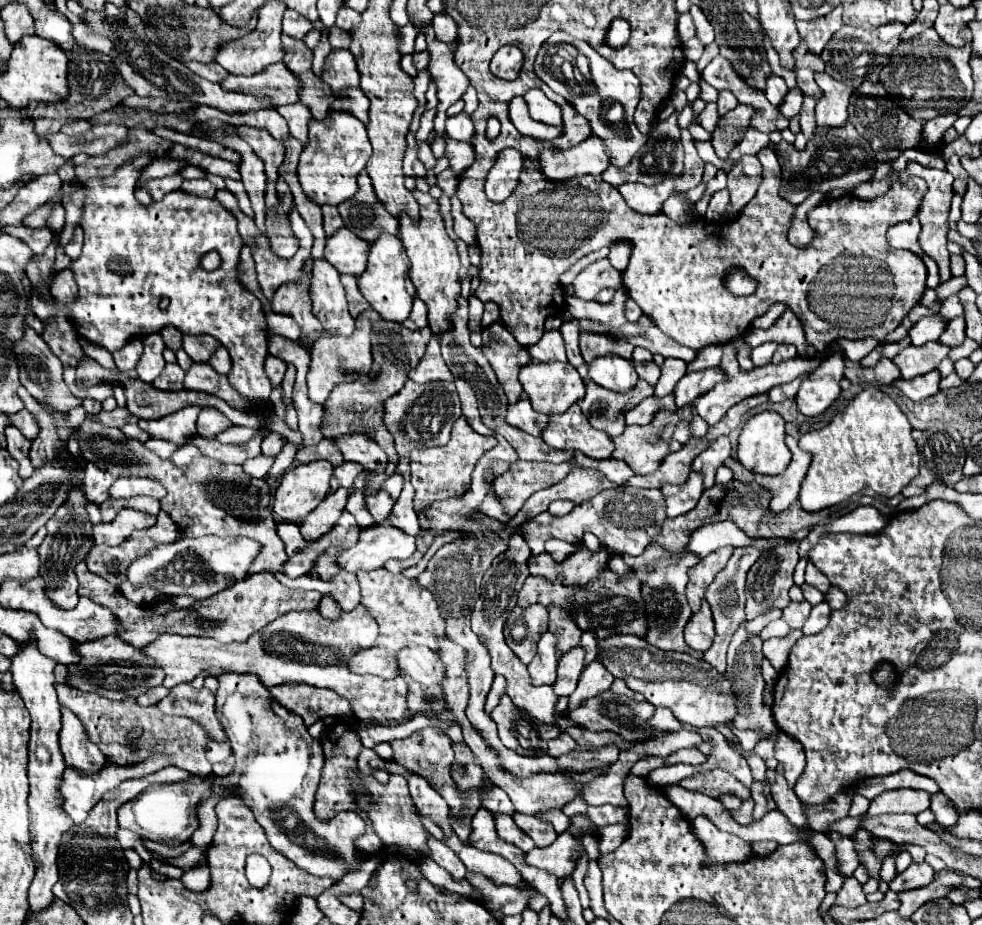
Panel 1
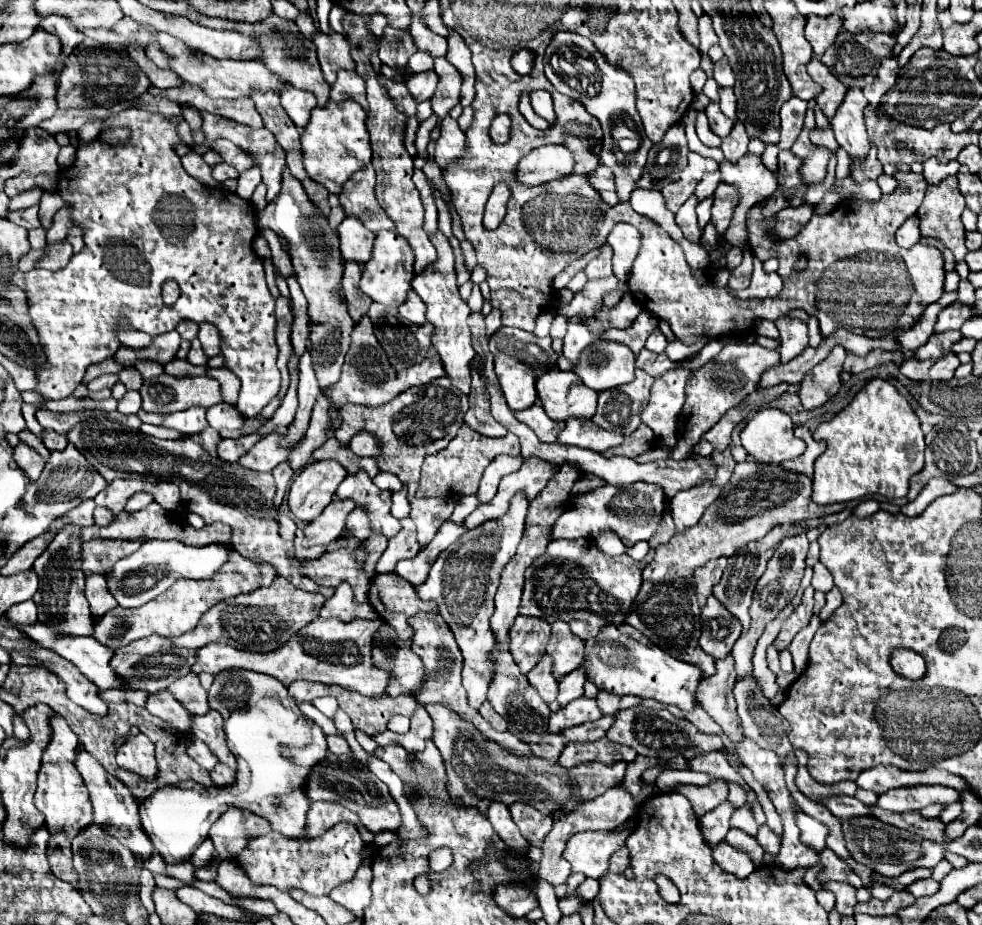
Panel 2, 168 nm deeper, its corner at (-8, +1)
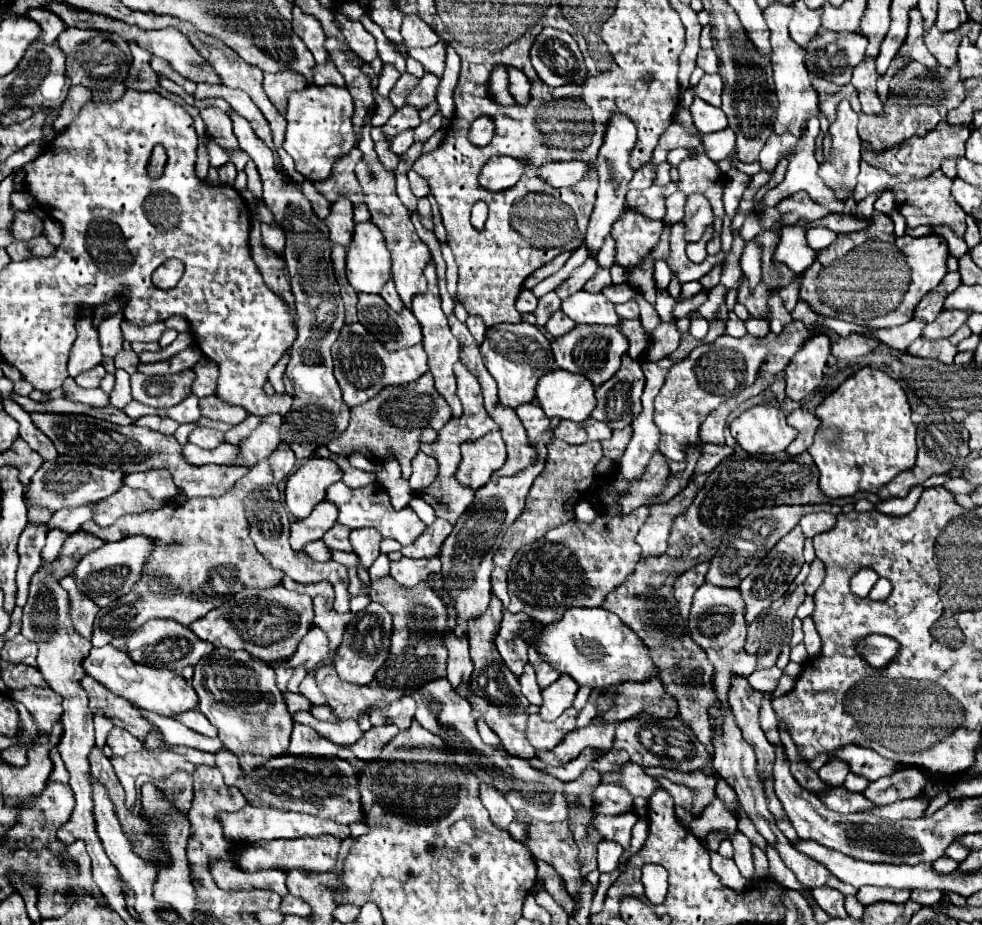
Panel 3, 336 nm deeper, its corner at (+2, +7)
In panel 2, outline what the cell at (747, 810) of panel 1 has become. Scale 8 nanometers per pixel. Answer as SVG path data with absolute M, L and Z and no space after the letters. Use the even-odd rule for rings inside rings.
M726 801L722 805L718 805L716 809L708 811L702 819L700 819L700 831L702 831L702 837L706 839L706 843L710 847L714 847L716 843L724 841L724 835L728 833L728 821L730 821L730 815L734 813L734 807Z

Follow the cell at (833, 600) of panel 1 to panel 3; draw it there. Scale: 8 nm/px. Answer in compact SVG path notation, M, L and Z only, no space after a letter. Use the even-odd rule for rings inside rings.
M806 617L806 619L802 619L802 623L804 623L804 645L808 649L808 655L810 657L820 655L820 637L814 629L814 619Z

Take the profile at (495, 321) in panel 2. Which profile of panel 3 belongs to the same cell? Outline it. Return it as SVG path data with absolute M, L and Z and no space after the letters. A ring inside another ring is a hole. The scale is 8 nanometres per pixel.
M468 315L468 319L466 319L466 327L468 327L470 333L474 335L474 339L476 339L478 343L482 343L482 337L484 337L484 331L486 331L486 325L484 325L482 317Z

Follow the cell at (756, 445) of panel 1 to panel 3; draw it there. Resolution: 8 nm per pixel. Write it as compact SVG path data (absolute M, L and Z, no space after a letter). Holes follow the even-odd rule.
M770 405L746 409L730 423L730 431L736 443L750 455L782 453L798 433L786 423L786 415Z

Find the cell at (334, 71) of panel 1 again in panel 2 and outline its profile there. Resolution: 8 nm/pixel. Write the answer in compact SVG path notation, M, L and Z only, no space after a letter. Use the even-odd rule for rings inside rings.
M330 31L318 33L314 37L314 45L318 51L318 61L324 73L324 79L332 85L336 81L336 73L340 69L354 69L354 61L350 57L350 45L344 35Z

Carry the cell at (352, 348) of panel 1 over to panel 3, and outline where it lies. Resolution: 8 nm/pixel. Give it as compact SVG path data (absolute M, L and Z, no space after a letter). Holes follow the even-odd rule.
M360 323L342 327L340 337L332 347L332 357L334 357L334 377L338 379L338 385L342 389L342 399L348 407L366 403L388 385L406 385L428 371L428 361L422 343L410 349L386 351Z

